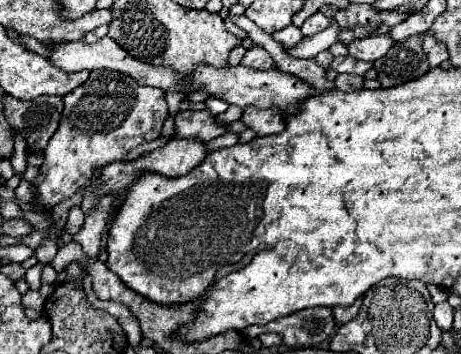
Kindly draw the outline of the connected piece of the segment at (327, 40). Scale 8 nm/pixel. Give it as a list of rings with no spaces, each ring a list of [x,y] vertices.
[[[332,20],[332,24],[326,30],[322,30],[320,34],[302,38],[296,46],[288,48],[286,52],[294,58],[314,58],[318,52],[328,50],[334,42],[338,42],[338,36],[340,36],[340,26],[336,24],[336,20]]]

